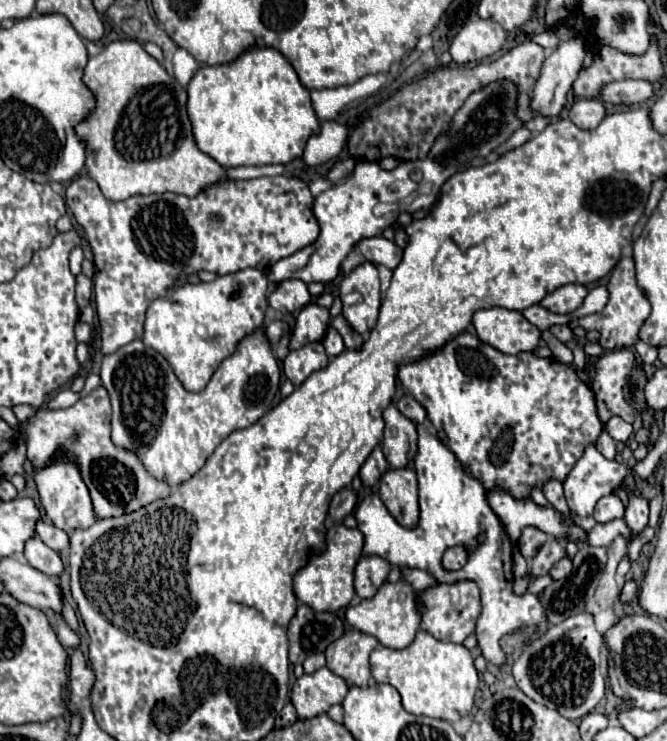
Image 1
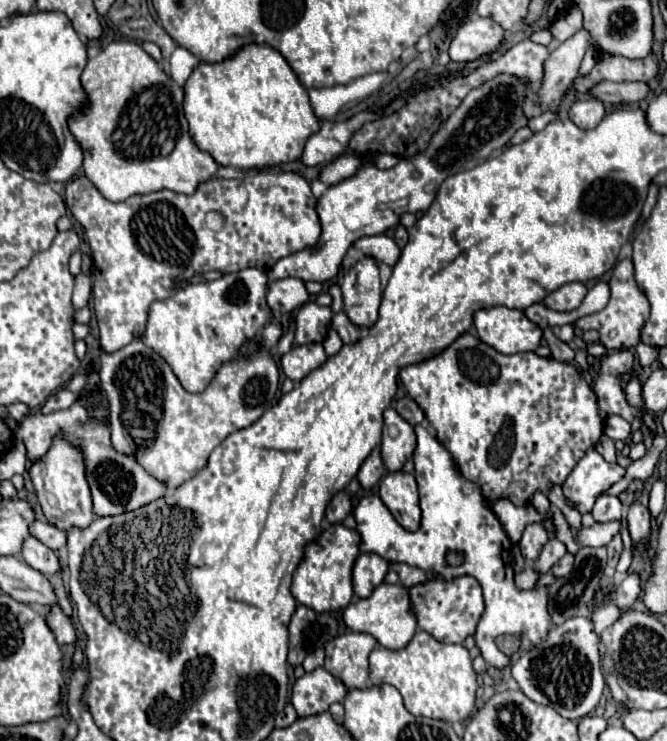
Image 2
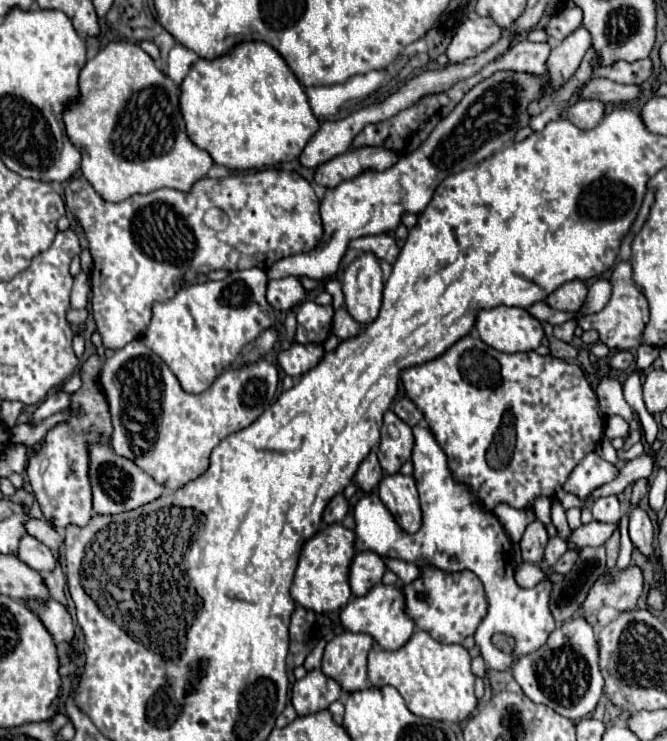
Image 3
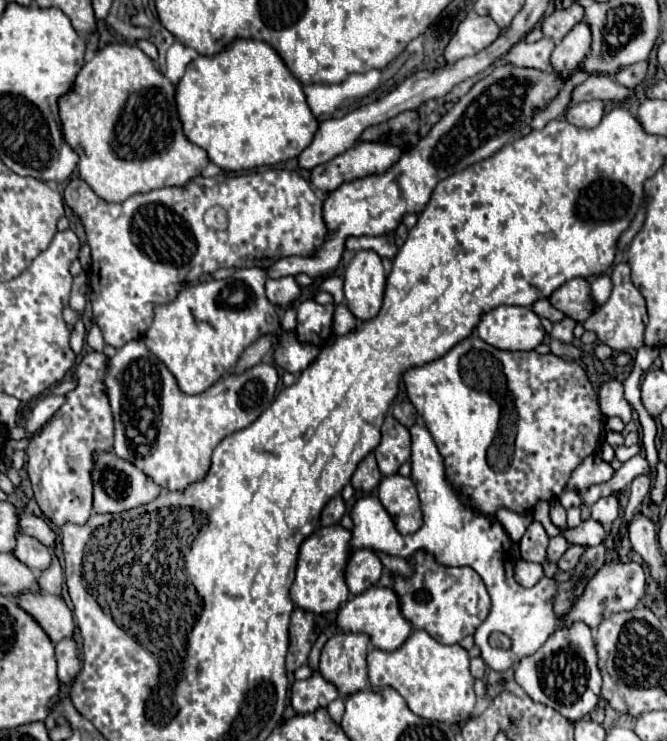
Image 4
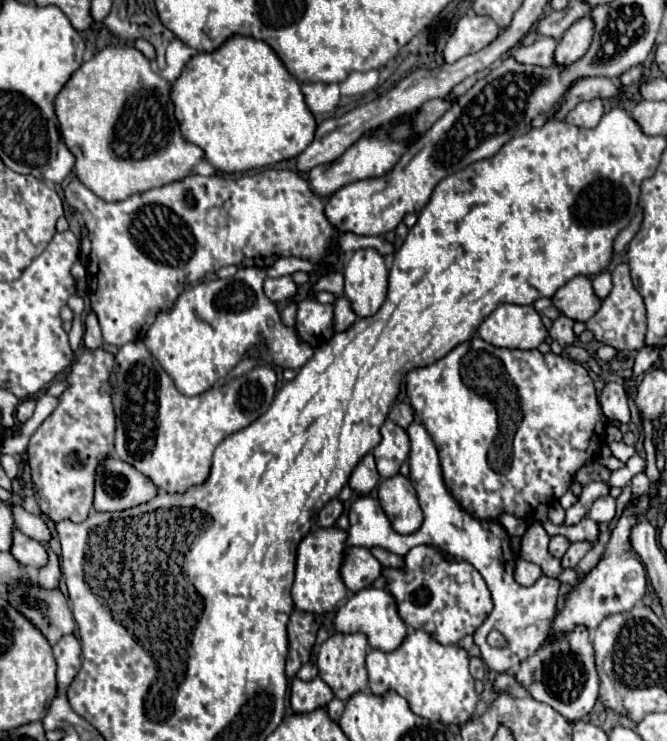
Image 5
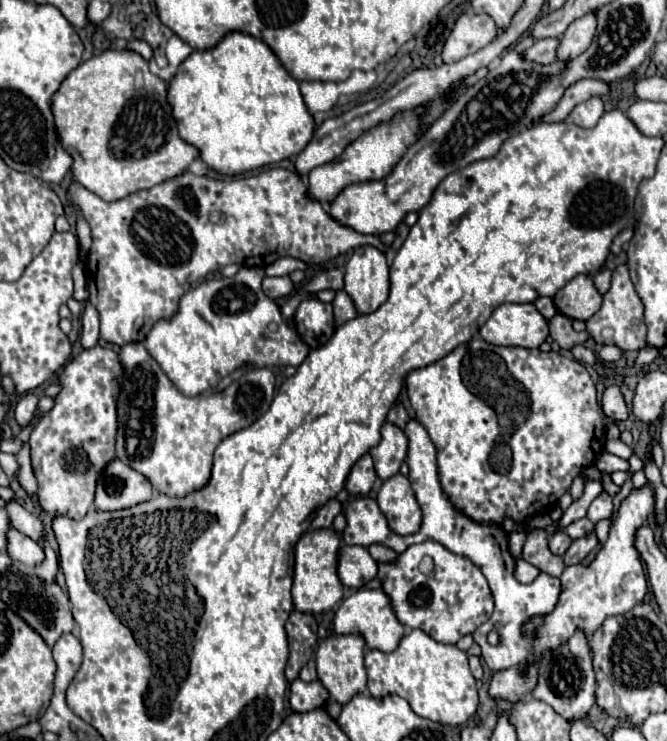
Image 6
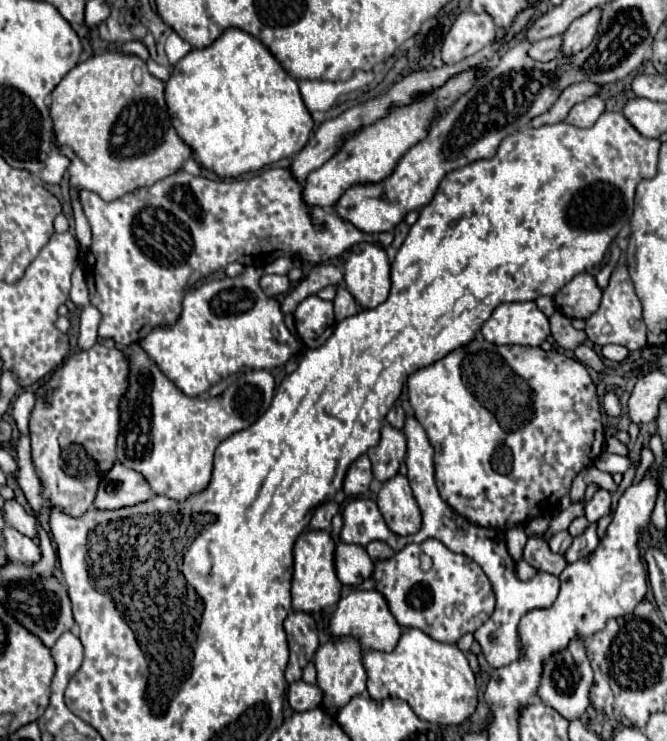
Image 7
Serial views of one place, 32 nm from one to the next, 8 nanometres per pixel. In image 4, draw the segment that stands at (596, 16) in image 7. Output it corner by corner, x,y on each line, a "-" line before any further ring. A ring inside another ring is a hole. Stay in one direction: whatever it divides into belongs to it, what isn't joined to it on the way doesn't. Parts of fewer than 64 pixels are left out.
580,22
576,28
572,28
572,32
568,32
562,38
560,44
556,44
550,56
550,64
556,76
566,80
584,60
588,50
590,50
590,28
584,22

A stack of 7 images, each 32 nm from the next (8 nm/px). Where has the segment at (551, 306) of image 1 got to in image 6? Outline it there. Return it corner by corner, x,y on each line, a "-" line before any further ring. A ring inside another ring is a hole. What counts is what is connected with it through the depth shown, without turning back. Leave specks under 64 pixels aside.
580,274
556,292
554,306
558,308
560,314
572,320
588,320
598,312
600,300
602,296
594,288
592,278

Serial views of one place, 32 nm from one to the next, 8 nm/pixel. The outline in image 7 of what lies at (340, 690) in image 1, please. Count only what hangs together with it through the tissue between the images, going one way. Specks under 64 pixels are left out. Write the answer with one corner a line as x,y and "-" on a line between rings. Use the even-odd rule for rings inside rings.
296,680
288,686
288,704
294,712
306,712
308,708
322,706
324,692
318,684
306,684
302,680

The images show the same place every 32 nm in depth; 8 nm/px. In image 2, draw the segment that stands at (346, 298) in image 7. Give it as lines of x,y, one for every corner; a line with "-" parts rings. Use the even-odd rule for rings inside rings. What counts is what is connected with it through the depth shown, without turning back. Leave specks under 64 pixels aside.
344,312
334,314
334,318
332,318
332,328
336,328
336,332
340,334
340,338
342,338
344,344
354,344
354,342
358,342
358,340
360,340
360,334
362,334
362,330
358,330
358,328
346,318

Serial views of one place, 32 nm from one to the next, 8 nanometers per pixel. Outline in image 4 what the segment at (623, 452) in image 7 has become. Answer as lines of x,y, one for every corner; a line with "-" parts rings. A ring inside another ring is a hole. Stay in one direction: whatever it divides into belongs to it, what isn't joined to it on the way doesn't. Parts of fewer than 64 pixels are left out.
621,445
618,447
613,447
615,450
616,458
625,463
633,456
637,455
641,451
641,447
639,445
633,445
631,447
626,447
625,445

